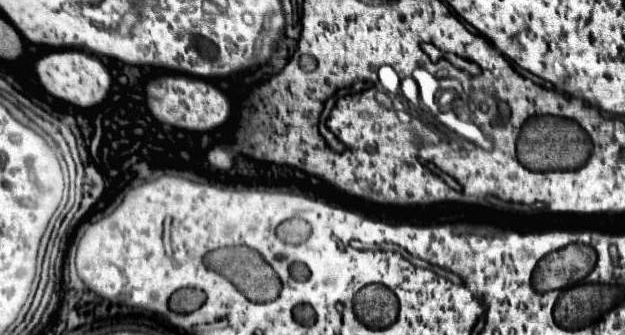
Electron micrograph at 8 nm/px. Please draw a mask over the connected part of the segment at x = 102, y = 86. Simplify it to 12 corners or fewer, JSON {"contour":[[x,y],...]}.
{"contour":[[51,51],[34,65],[40,85],[80,109],[110,95],[95,55]]}

